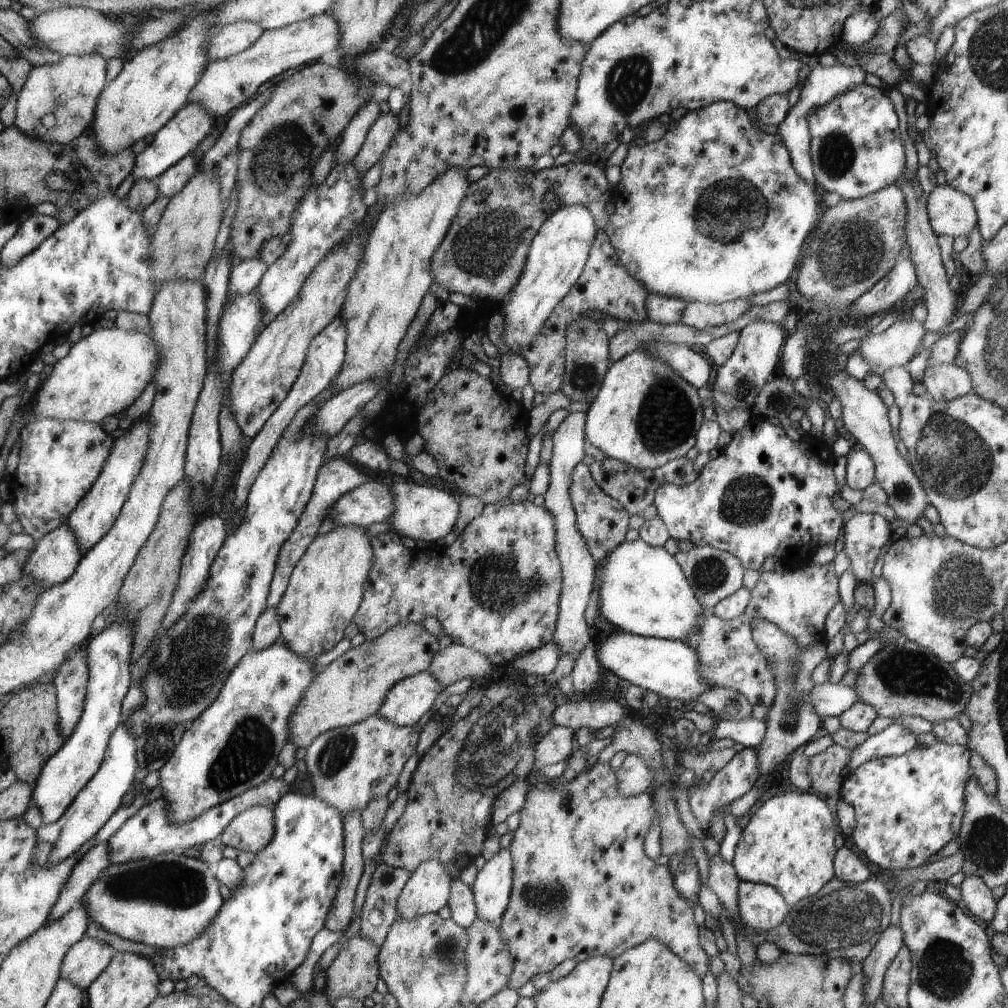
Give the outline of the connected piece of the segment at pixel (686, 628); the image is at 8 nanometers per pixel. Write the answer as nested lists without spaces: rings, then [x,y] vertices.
[[[640,538],[625,541],[610,552],[609,558],[602,566],[596,566],[594,588],[598,588],[598,594],[601,596],[602,616],[616,628],[621,628],[621,631],[640,636],[685,641],[686,636],[698,630],[698,620],[706,610],[674,556],[670,556],[664,547],[648,546],[646,541]]]

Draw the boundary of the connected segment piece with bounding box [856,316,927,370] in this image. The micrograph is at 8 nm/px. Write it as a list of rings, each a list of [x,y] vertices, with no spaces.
[[[907,318],[899,320],[881,334],[864,337],[859,343],[858,354],[868,366],[881,366],[884,370],[892,367],[907,367],[916,350],[926,336],[922,321]]]

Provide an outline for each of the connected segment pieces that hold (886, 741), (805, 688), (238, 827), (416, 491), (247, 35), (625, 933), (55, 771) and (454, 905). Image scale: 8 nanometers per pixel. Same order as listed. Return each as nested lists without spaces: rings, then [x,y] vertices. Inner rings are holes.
[[[893,720],[888,728],[869,736],[860,746],[853,749],[847,766],[851,771],[872,758],[900,756],[918,744],[916,737],[914,732]]]
[[[762,618],[752,620],[752,636],[760,650],[764,652],[764,656],[768,658],[768,664],[774,668],[777,686],[776,696],[767,712],[768,730],[765,739],[756,749],[760,754],[760,774],[768,777],[778,764],[787,760],[790,753],[814,740],[823,732],[823,719],[808,704],[808,700],[810,700],[810,690],[815,686],[812,682],[812,672],[820,662],[828,658],[827,643],[817,642],[808,648],[800,648],[790,634],[780,630],[777,624]]]
[[[253,806],[233,819],[220,836],[222,847],[257,853],[276,834],[276,813],[272,807]]]
[[[395,482],[389,486],[396,497],[396,510],[389,518],[390,528],[398,536],[412,538],[415,541],[437,542],[452,532],[452,524],[460,518],[456,498],[440,488],[432,486],[418,486],[412,482]]]
[[[245,20],[221,27],[213,34],[209,44],[211,61],[228,58],[250,48],[266,30],[261,24]]]
[[[600,762],[590,765],[567,784],[549,780],[540,772],[528,779],[530,790],[509,846],[513,853],[513,890],[508,910],[498,925],[516,965],[509,987],[518,990],[532,976],[554,970],[578,952],[614,960],[650,939],[669,945],[686,964],[693,965],[698,976],[706,976],[710,971],[710,957],[698,942],[699,926],[694,922],[692,905],[682,898],[672,870],[667,865],[654,864],[642,848],[654,816],[655,806],[649,791],[638,796],[622,796],[618,792],[617,773],[610,764]]]
[[[112,623],[106,630],[97,632],[84,646],[87,652],[89,665],[88,694],[85,700],[85,712],[77,730],[65,739],[65,744],[48,763],[45,763],[40,778],[32,786],[32,805],[39,809],[42,825],[56,822],[60,819],[74,799],[80,794],[82,788],[92,780],[92,776],[100,770],[108,741],[112,732],[121,726],[122,700],[131,684],[132,654],[134,628],[130,624]]]
[[[460,878],[453,881],[448,907],[453,921],[461,925],[462,928],[472,926],[478,914],[473,888],[464,884]]]

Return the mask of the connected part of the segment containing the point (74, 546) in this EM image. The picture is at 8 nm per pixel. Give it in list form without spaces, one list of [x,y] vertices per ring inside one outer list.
[[[64,523],[44,538],[35,541],[35,547],[24,562],[23,576],[30,576],[40,582],[43,590],[54,588],[74,574],[81,558],[78,540]]]

